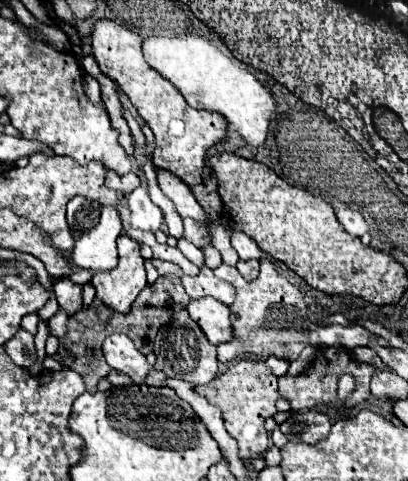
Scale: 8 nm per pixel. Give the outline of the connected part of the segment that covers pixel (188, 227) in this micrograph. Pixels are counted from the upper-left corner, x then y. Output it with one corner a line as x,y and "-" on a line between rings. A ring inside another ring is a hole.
185,218
183,224
185,224
185,238
189,238
189,242
193,242
197,248
211,244
211,236
209,236
209,230
205,224
191,220
191,218

